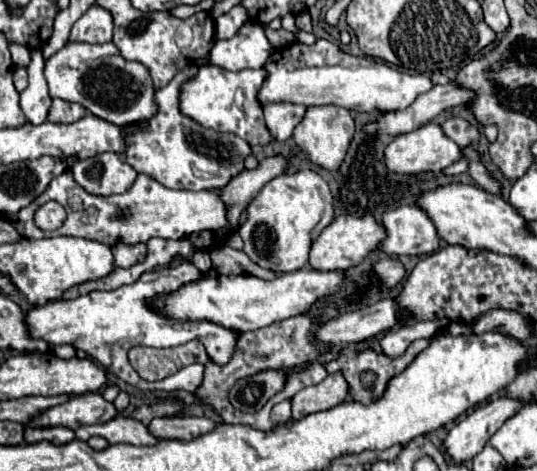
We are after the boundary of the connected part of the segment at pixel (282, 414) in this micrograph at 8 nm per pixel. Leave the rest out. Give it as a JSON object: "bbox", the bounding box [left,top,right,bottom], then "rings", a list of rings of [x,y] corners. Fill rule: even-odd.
{"bbox":[272,401,290,425],"rings":[[[282,401],[282,403],[274,405],[272,419],[276,425],[286,425],[290,421],[290,401]]]}

